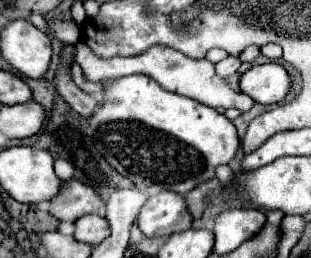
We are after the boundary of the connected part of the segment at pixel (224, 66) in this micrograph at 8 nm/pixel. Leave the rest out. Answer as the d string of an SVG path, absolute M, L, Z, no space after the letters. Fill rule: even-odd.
M228 55L226 59L222 59L222 61L218 61L218 63L216 63L216 71L218 71L218 75L220 75L220 77L224 77L224 79L226 79L228 75L236 73L240 65L242 65L242 61L240 61L240 57L238 57L238 55Z

